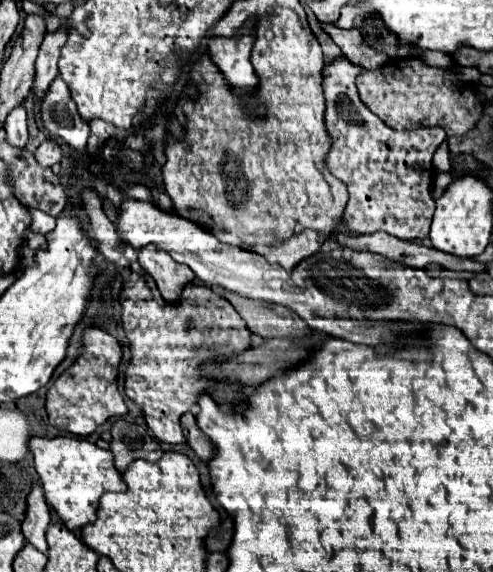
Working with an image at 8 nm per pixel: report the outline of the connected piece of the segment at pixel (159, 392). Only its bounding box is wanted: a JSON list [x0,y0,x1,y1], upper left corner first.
[122,269,250,443]

